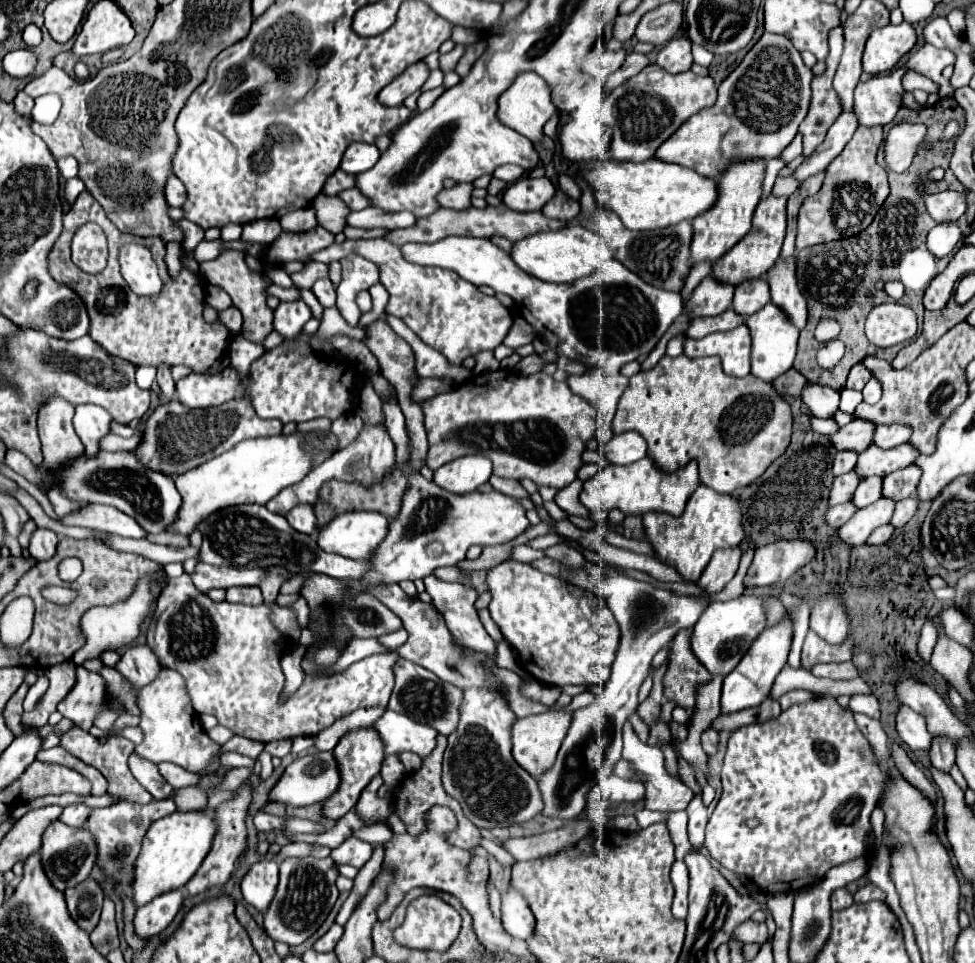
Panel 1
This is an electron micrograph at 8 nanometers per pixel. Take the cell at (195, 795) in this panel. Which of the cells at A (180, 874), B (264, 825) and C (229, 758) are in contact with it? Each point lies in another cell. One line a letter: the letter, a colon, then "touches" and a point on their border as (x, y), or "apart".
A: touches (192, 811)
B: apart
C: apart

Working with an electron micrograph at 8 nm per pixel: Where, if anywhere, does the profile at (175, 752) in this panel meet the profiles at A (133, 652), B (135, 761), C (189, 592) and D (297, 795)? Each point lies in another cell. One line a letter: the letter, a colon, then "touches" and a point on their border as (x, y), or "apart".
A: touches (153, 679)
B: touches (145, 757)
C: touches (185, 685)
D: apart

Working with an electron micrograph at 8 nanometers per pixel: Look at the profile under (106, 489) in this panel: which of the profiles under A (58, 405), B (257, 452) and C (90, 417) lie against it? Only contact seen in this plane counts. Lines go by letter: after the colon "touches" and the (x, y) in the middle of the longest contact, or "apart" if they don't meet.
A: touches (64, 463)
B: touches (179, 506)
C: touches (92, 454)

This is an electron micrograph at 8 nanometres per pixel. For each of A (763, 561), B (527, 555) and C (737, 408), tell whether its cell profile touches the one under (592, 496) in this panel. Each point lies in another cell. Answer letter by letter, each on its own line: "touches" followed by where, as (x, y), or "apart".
A: apart
B: apart
C: touches (676, 469)

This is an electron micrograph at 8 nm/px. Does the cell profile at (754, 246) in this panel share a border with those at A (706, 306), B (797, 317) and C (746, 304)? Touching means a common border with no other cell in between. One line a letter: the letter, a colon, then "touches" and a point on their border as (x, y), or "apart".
A: touches (721, 281)
B: touches (771, 268)
C: touches (750, 280)

